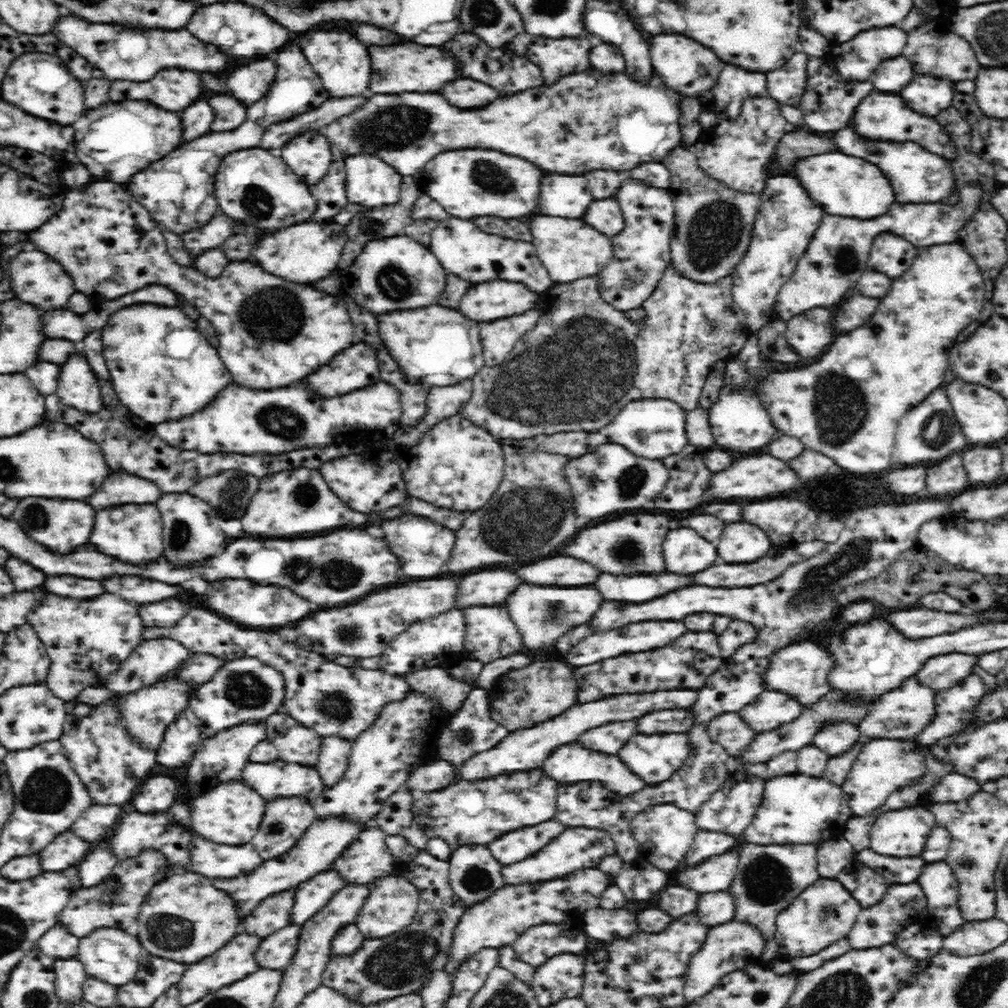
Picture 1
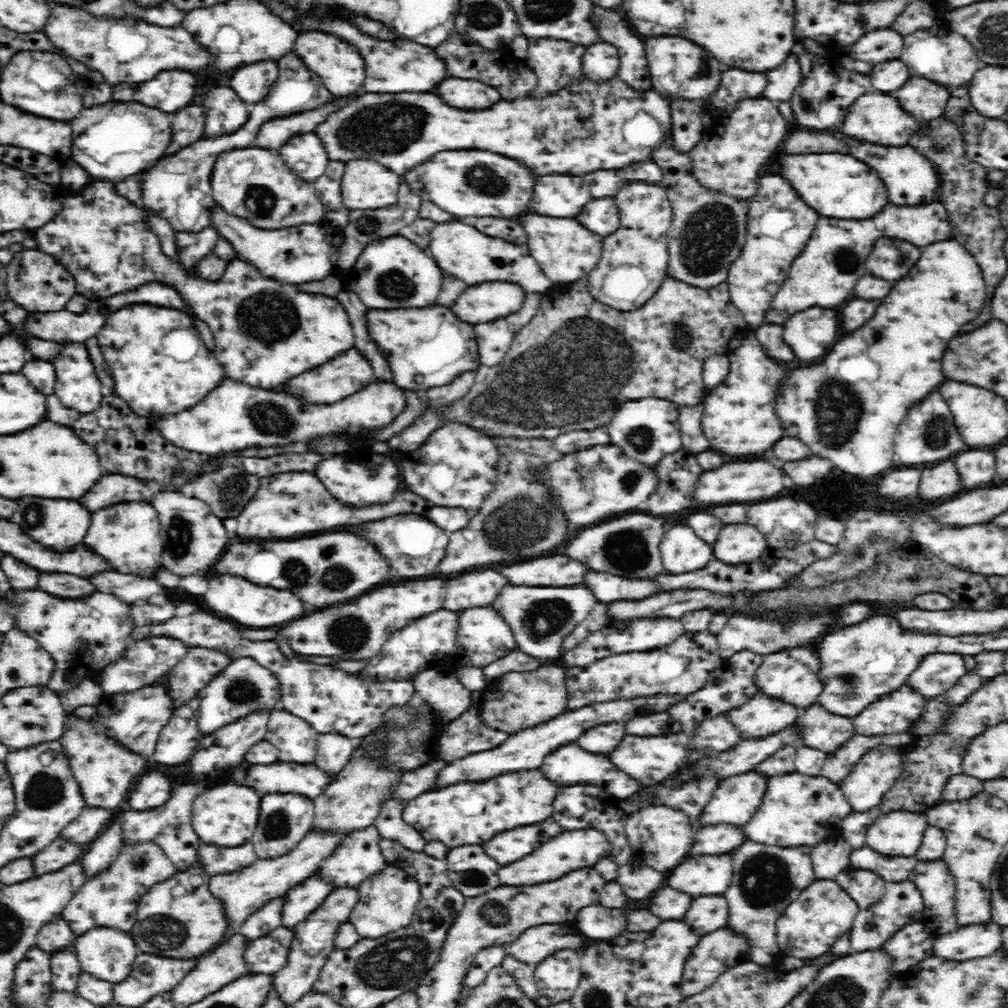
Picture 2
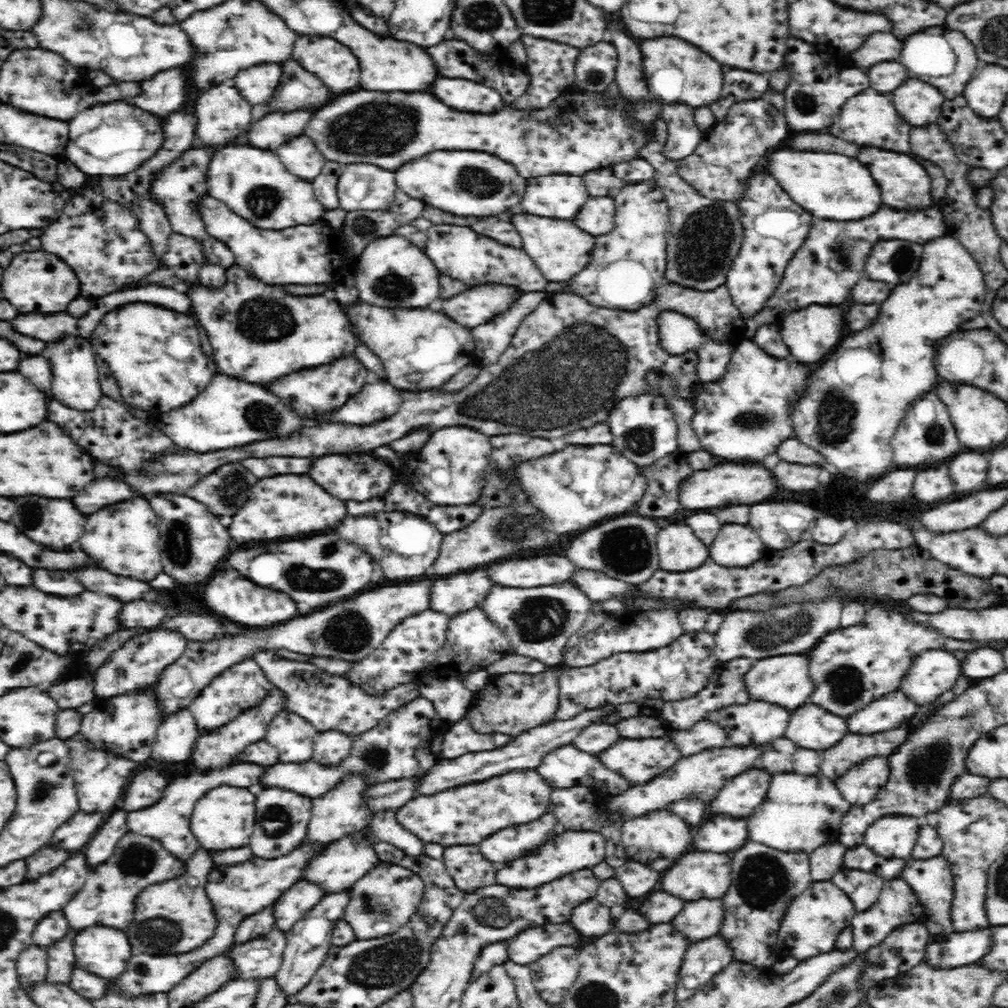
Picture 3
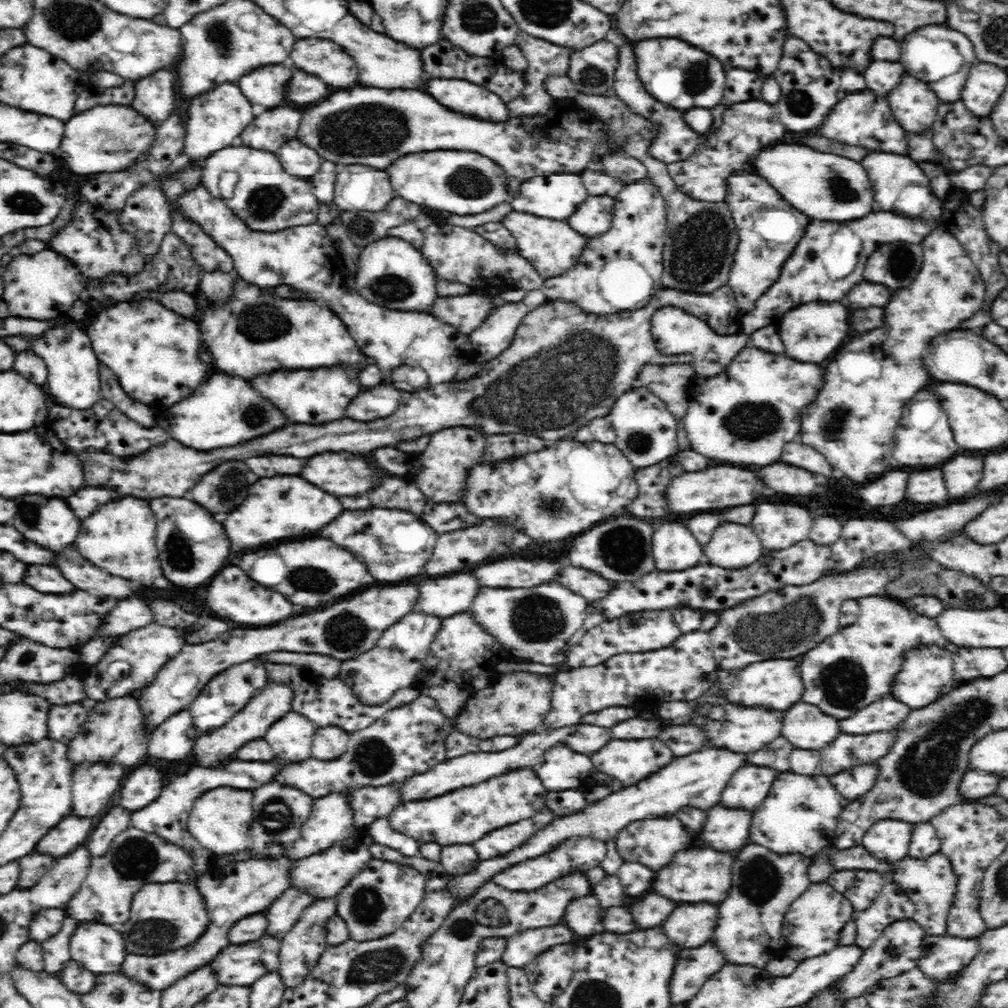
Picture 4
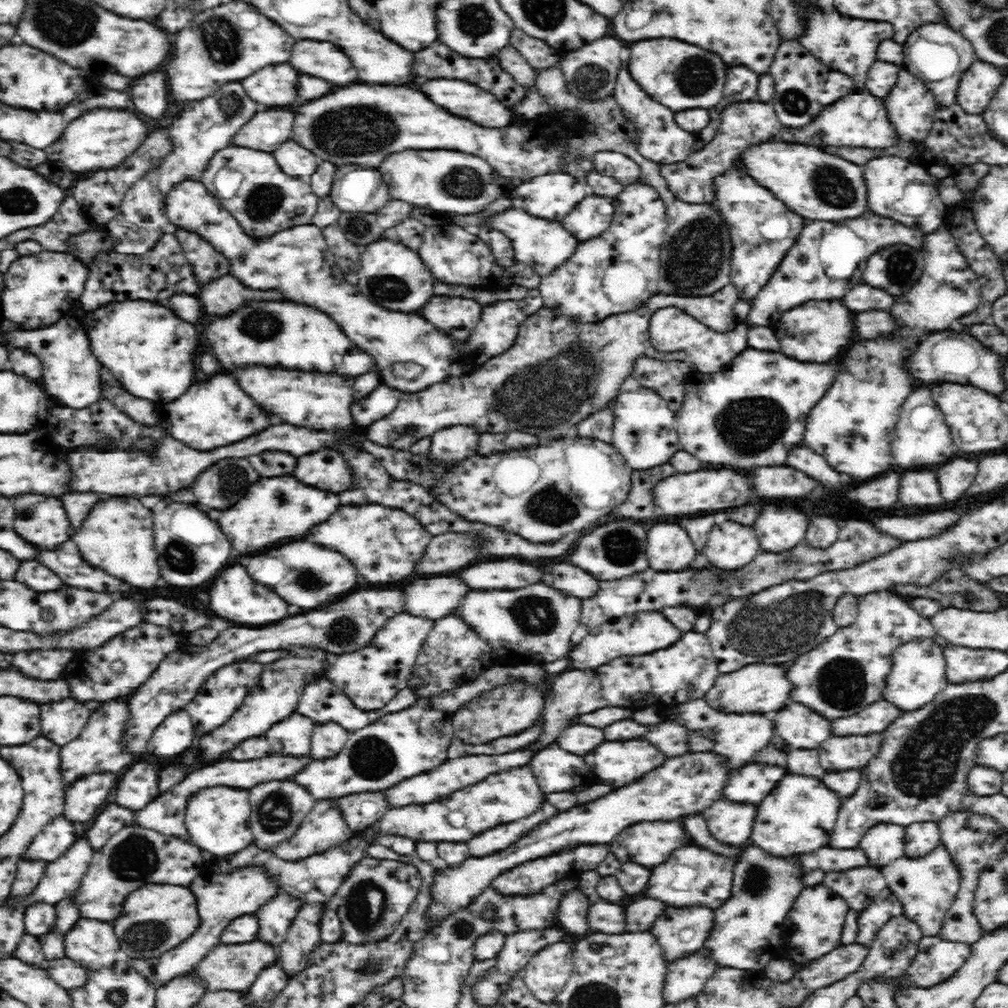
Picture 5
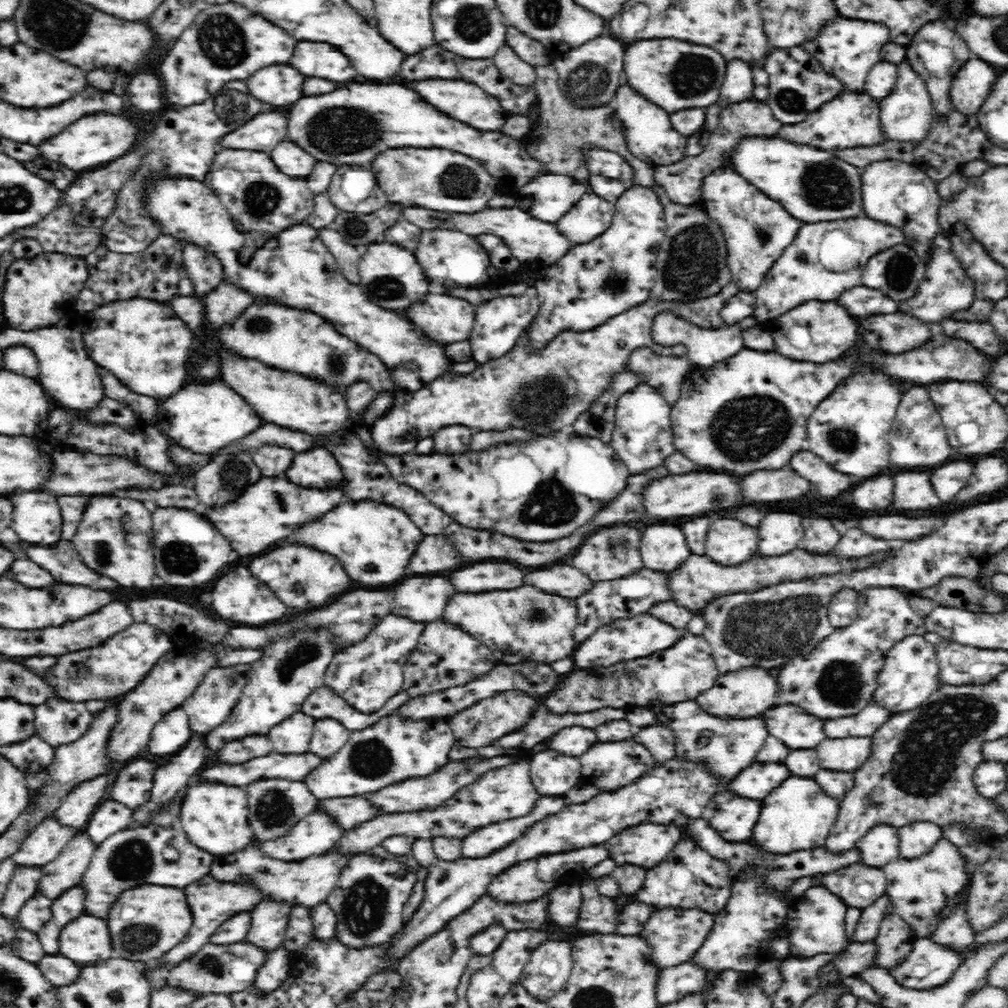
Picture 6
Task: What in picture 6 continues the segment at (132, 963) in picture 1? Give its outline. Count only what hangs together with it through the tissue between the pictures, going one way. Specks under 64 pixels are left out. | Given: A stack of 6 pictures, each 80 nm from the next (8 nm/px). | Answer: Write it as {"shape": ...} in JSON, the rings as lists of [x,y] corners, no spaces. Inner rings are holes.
{"shape":[[[82,916],[76,924],[60,932],[60,954],[81,967],[96,966],[115,956],[110,927],[92,916]]]}

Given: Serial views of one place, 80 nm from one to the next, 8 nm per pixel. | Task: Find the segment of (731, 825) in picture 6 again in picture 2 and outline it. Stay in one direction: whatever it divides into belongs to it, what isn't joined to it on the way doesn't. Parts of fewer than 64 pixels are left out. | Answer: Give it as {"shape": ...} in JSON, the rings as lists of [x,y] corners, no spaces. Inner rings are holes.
{"shape":[[[728,824],[697,827],[690,856],[715,856],[732,853],[745,841],[742,830]]]}

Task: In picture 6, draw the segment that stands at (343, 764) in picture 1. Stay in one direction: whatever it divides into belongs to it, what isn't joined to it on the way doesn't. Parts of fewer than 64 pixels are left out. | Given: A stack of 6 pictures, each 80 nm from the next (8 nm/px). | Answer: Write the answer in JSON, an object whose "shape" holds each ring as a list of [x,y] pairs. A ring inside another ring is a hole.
{"shape":[[[324,718],[324,722],[316,722],[316,728],[314,728],[314,734],[312,734],[312,744],[310,744],[310,750],[312,754],[316,754],[318,758],[330,758],[334,756],[342,744],[348,742],[350,733],[348,729],[344,728],[336,720],[328,720]]]}

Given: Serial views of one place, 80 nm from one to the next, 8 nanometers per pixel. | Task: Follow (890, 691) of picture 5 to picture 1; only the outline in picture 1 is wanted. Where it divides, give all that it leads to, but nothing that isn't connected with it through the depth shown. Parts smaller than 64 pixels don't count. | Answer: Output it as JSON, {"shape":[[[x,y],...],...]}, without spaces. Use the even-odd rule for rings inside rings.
{"shape":[[[960,652],[940,655],[927,660],[928,664],[924,664],[924,668],[916,675],[920,677],[920,681],[928,682],[932,688],[944,690],[974,674],[978,660],[980,658],[974,654],[960,654]]]}

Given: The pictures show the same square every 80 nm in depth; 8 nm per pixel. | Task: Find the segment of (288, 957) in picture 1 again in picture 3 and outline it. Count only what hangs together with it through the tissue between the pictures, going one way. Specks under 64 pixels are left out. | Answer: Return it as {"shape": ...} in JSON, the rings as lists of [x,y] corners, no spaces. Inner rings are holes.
{"shape":[[[274,927],[270,934],[232,947],[232,958],[238,969],[236,979],[274,977],[281,969],[287,938],[287,931]]]}

